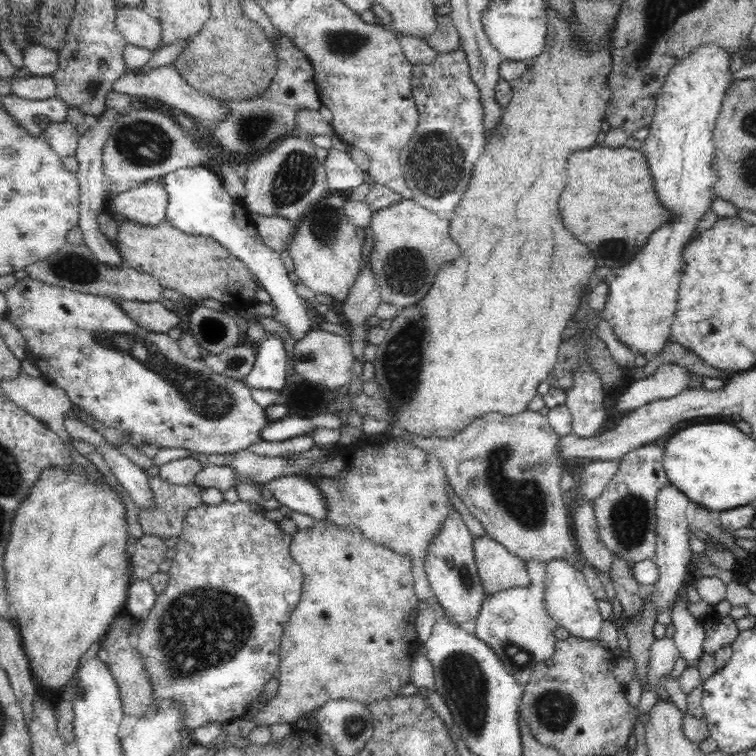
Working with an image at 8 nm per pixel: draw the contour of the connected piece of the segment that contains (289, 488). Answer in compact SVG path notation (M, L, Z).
M282 476L268 482L262 489L268 489L272 496L278 499L281 505L286 505L290 510L310 515L315 521L326 519L326 501L322 491L312 482L302 476Z

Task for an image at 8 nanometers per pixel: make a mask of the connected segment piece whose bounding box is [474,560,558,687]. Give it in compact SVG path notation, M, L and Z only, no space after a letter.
M526 561L530 582L528 586L515 587L488 595L481 604L479 617L475 621L474 634L485 642L503 663L504 668L526 687L536 664L547 661L555 652L553 634L557 626L544 606L545 563Z

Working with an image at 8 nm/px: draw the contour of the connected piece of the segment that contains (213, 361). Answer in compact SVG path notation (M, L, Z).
M234 345L219 353L203 352L202 359L216 374L242 381L254 364L254 348Z

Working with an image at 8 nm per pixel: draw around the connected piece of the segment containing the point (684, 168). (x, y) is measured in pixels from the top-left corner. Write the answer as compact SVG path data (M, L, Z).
M704 43L695 46L691 53L680 60L672 70L668 72L668 78L661 86L657 96L655 111L649 126L649 135L642 142L640 150L644 152L652 178L656 182L656 194L660 196L660 202L674 210L674 220L670 222L672 228L656 230L656 234L650 236L648 246L630 263L618 267L614 280L609 285L608 298L602 312L614 334L624 344L643 354L647 360L659 353L663 346L671 339L671 326L677 309L679 282L681 279L681 254L686 242L697 235L696 224L711 209L712 200L710 193L714 191L714 184L718 180L717 172L712 165L715 146L712 140L712 129L717 116L720 114L726 90L733 81L733 73L730 71L730 53L714 43Z

